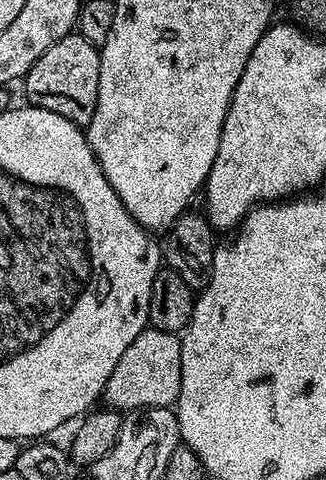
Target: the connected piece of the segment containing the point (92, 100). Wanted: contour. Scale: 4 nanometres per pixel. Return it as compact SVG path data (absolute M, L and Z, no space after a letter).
M72 34L61 38L53 46L49 46L49 50L45 50L45 54L41 54L41 58L37 58L37 62L34 66L27 71L25 77L25 85L26 84L26 103L28 105L36 108L44 108L53 114L61 114L61 118L69 118L69 122L80 126L86 126L93 118L93 110L97 110L99 48L89 43L87 39L78 34Z

